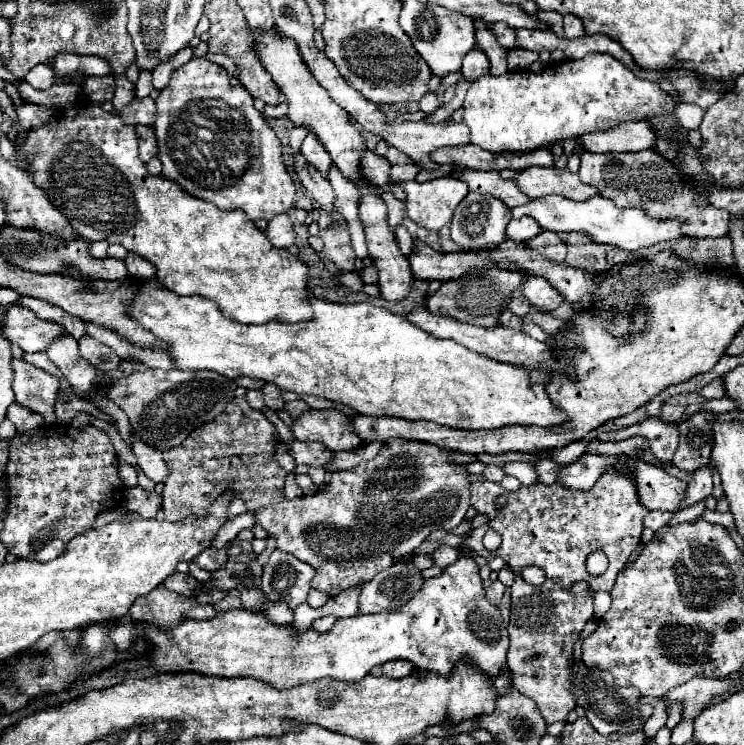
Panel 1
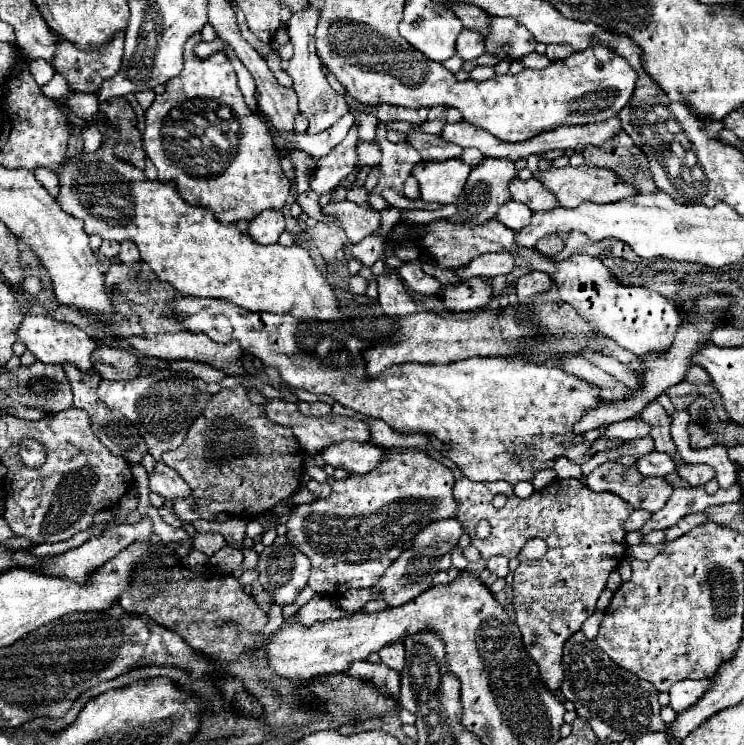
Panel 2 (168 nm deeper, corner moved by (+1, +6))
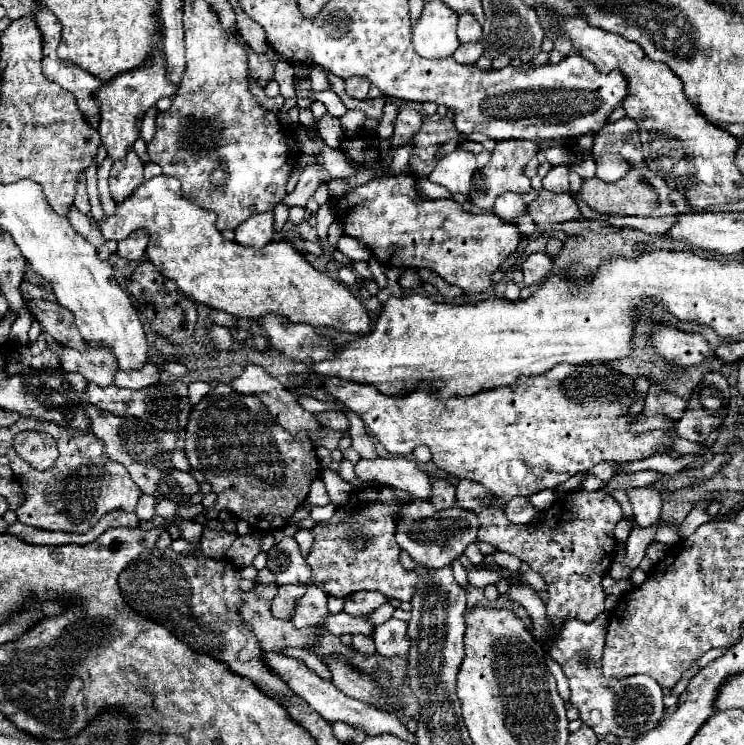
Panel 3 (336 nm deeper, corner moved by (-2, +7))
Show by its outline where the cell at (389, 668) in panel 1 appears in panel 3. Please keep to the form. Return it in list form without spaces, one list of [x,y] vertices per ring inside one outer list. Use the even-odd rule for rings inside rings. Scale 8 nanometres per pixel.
[[[387,620],[385,624],[377,626],[373,632],[373,640],[377,646],[377,652],[383,658],[405,658],[409,652],[409,636],[407,636],[407,622],[403,620]]]

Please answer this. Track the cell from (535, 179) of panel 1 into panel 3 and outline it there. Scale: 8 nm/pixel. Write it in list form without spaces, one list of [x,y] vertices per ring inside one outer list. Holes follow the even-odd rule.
[[[649,166],[641,168],[631,168],[621,180],[617,182],[603,182],[601,178],[585,178],[581,188],[577,192],[571,192],[573,198],[585,202],[591,210],[595,212],[611,212],[611,214],[627,214],[627,216],[651,216],[651,218],[661,218],[661,216],[673,216],[681,214],[689,208],[685,196],[681,192],[671,190],[661,174],[649,170]]]

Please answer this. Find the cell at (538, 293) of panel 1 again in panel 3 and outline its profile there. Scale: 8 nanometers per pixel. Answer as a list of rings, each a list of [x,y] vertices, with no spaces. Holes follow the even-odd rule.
[[[529,254],[521,264],[521,270],[525,274],[525,286],[545,282],[545,278],[551,274],[551,264],[553,262],[547,254]]]

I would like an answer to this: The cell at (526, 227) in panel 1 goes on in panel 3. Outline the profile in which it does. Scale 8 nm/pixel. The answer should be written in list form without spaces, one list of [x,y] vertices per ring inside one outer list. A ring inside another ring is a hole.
[[[505,192],[497,198],[495,206],[493,206],[493,214],[499,216],[501,220],[513,224],[521,214],[525,214],[525,202],[519,194],[513,192]]]

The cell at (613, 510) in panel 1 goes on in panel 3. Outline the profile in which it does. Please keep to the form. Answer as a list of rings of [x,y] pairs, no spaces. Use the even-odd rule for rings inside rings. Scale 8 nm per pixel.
[[[459,480],[457,506],[477,514],[481,522],[479,540],[527,562],[545,580],[549,594],[545,608],[553,632],[561,630],[567,620],[593,622],[605,612],[605,592],[601,580],[615,562],[617,542],[613,528],[623,518],[621,504],[615,498],[603,494],[601,490],[565,492],[539,514],[541,520],[535,528],[531,524],[509,522],[505,516],[505,502],[501,502],[501,498],[493,498],[483,486],[477,486],[477,482]]]

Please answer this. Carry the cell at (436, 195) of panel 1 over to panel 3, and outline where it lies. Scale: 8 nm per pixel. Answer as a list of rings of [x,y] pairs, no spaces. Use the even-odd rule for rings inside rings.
[[[453,150],[443,160],[437,162],[435,170],[427,178],[447,188],[449,192],[469,194],[469,186],[475,170],[477,170],[477,160],[473,158],[473,152]]]

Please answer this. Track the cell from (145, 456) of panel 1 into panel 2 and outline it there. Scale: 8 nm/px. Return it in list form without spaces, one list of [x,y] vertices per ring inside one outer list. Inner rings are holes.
[[[156,463],[156,471],[150,477],[150,491],[164,497],[164,499],[182,499],[188,497],[192,491],[186,481],[164,463]]]

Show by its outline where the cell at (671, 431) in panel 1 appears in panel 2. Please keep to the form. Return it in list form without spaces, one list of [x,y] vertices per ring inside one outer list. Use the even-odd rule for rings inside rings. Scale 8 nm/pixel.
[[[654,451],[654,453],[650,453],[650,455],[644,455],[640,461],[638,461],[638,471],[640,471],[640,475],[658,475],[658,477],[666,477],[666,475],[670,475],[670,473],[674,473],[674,469],[676,469],[676,465],[674,465],[674,461],[668,457],[668,455],[664,455],[664,453],[658,453],[658,451]]]

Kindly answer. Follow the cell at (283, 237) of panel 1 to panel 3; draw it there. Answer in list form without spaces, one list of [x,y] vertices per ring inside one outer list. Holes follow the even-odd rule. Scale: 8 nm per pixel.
[[[273,212],[253,214],[249,220],[235,228],[235,240],[251,248],[265,248],[271,242],[273,234]]]

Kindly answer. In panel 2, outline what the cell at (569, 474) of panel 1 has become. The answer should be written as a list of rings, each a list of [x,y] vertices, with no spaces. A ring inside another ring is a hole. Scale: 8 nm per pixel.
[[[606,461],[604,465],[600,465],[598,469],[594,469],[590,475],[588,475],[588,489],[592,491],[608,491],[608,493],[614,493],[618,497],[622,497],[626,503],[632,505],[632,509],[644,509],[648,513],[654,513],[658,509],[664,507],[666,499],[672,495],[672,487],[668,485],[666,479],[658,479],[658,477],[642,477],[638,475],[638,469],[636,467],[624,467],[624,465],[618,465],[614,461]]]

